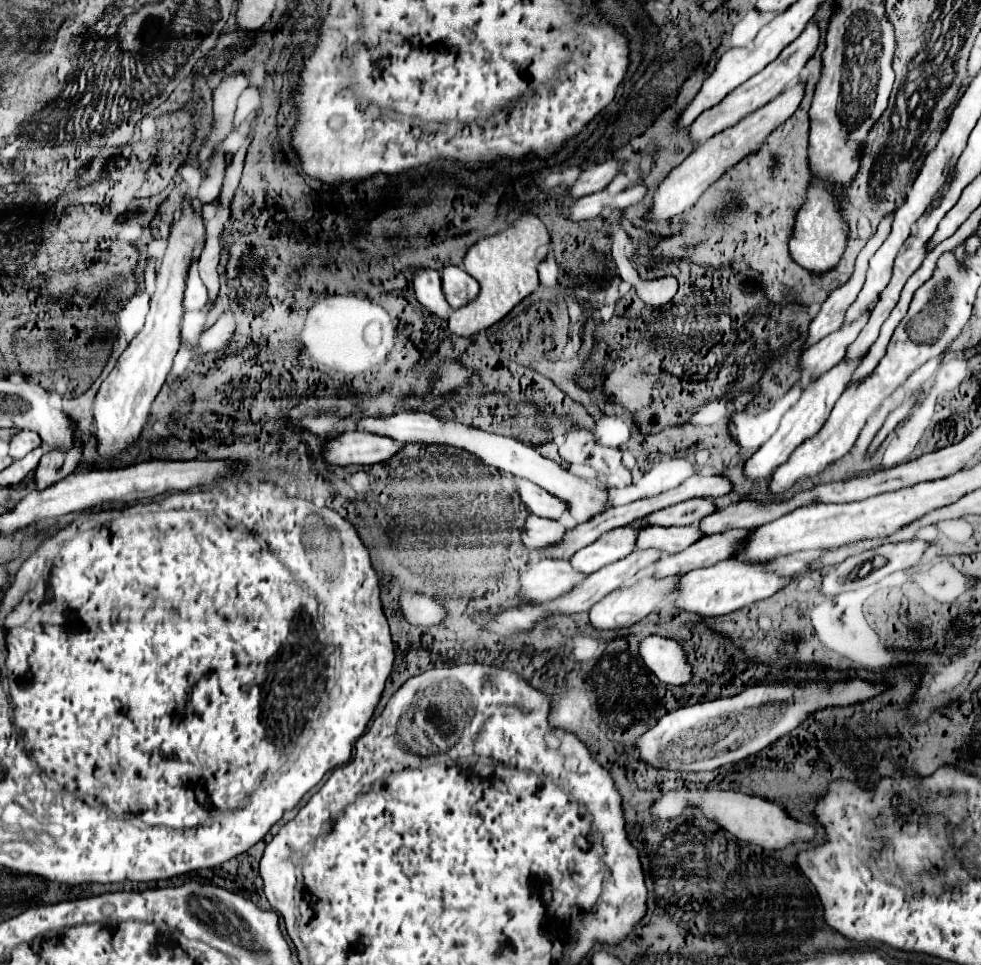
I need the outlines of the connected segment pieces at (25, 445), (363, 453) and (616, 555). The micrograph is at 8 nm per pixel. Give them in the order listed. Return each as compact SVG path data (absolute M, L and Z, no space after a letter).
M19 431L9 441L9 457L13 461L23 459L27 453L31 453L37 447L41 447L41 437L35 431Z
M347 431L335 441L325 441L323 457L335 465L375 465L389 461L401 451L391 437L365 431Z
M619 527L609 533L603 533L595 543L583 547L571 557L571 565L579 573L595 573L601 567L627 557L635 549L635 529Z

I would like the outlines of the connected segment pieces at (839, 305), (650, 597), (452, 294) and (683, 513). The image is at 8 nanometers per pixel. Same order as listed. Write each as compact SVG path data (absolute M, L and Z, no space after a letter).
M887 215L879 227L877 227L877 233L869 239L869 243L863 247L863 251L859 253L857 257L857 263L855 263L855 273L851 277L851 281L847 281L847 285L835 289L829 299L821 305L817 317L811 321L809 325L809 331L807 331L807 339L805 343L801 345L801 351L805 351L807 347L815 345L819 339L823 339L825 335L837 331L845 319L845 311L847 307L857 299L861 287L863 287L863 281L865 281L865 271L867 271L867 261L869 257L879 249L879 245L885 241L885 237L889 235L889 229L891 229L891 221L893 221L893 215Z
M645 575L633 587L629 587L625 591L609 593L599 603L595 603L589 611L593 627L601 633L601 631L611 631L611 629L625 629L625 627L639 623L641 619L645 619L655 609L655 605L659 601L663 601L665 597L671 595L671 585L675 585L675 581L679 581L679 577L667 577L667 581L655 581L651 575Z
M447 265L441 271L441 289L447 303L453 309L459 309L467 305L471 299L475 299L475 293L479 293L479 283L471 275L467 275L463 269Z
M691 499L673 507L665 507L659 509L647 517L643 517L643 521L647 525L661 525L661 527L683 527L683 525L693 525L695 521L699 521L699 517L705 517L707 513L715 511L711 499Z

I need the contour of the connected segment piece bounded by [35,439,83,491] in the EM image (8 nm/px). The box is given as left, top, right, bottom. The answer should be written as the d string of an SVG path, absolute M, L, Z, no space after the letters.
M75 439L75 449L71 449L71 453L67 453L67 457L63 457L63 453L47 451L35 469L37 491L43 491L43 489L63 481L67 475L71 475L81 459L81 451L83 451L83 445L79 439Z

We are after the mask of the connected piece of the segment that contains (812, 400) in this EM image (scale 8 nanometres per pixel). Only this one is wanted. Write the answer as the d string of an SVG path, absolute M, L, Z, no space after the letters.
M841 361L839 365L835 365L831 371L827 371L825 375L821 375L817 381L813 381L809 387L805 387L805 391L801 393L801 399L783 415L779 429L771 435L771 439L757 451L753 453L743 467L743 475L747 481L757 483L767 479L779 465L787 463L787 457L791 457L791 453L809 437L813 437L815 433L819 433L819 429L823 427L823 423L827 421L833 405L837 403L837 399L841 397L841 393L845 391L845 383L851 379L855 367L859 365L859 361Z

